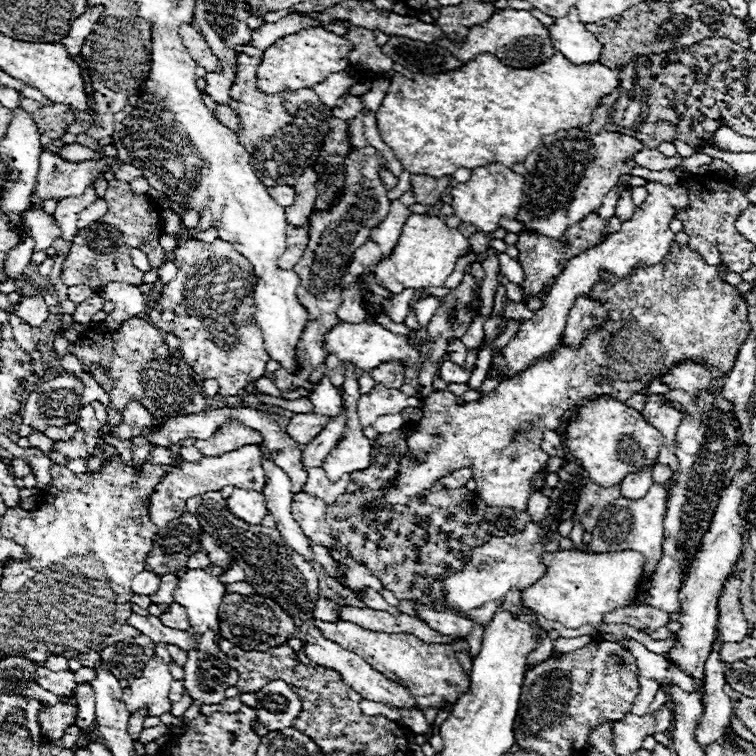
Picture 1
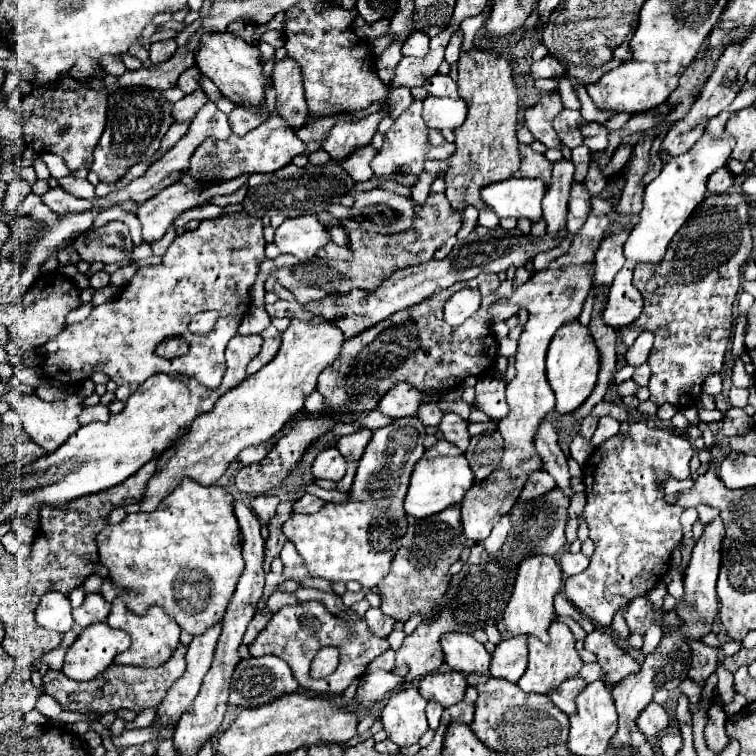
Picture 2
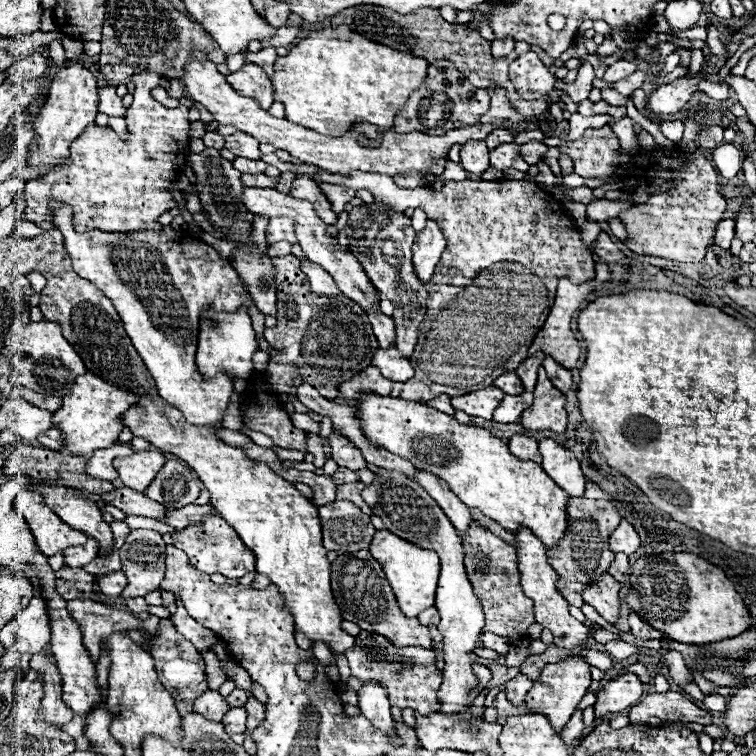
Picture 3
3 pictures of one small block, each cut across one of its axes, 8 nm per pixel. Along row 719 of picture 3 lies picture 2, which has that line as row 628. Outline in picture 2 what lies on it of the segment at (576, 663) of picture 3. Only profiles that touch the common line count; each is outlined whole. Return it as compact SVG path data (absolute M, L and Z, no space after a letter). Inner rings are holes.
M552 622L550 628L548 628L548 636L550 636L550 642L544 644L542 640L534 638L534 636L528 636L528 650L530 650L530 656L528 656L528 668L524 672L524 676L518 680L518 686L524 690L524 692L538 692L538 694L546 694L548 690L556 688L562 684L562 680L566 680L568 676L576 676L580 672L580 668L584 666L582 658L578 656L576 652L576 638L574 634L570 632L570 628L564 624L564 622Z

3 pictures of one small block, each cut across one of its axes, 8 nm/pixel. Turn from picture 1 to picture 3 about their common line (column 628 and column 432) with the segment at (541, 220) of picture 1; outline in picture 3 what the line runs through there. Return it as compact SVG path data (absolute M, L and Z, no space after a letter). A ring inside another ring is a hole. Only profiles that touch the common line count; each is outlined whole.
M190 62L186 64L186 74L180 80L188 92L188 96L202 104L208 112L212 112L214 120L220 124L232 124L236 130L246 132L254 136L262 144L274 144L280 150L286 150L294 158L300 158L302 162L320 166L330 172L348 174L350 170L362 170L362 172L378 172L386 176L394 176L404 170L418 170L418 172L430 172L430 174L442 174L446 152L452 144L464 144L468 140L486 140L490 132L504 130L508 124L478 124L472 128L460 128L452 130L446 136L428 136L422 132L406 132L398 134L392 130L380 132L378 126L368 122L356 122L346 134L342 136L324 136L318 132L312 132L304 126L298 126L286 118L272 118L266 110L256 106L256 100L242 98L234 92L234 88L226 82L226 78L216 70L216 64L212 62Z

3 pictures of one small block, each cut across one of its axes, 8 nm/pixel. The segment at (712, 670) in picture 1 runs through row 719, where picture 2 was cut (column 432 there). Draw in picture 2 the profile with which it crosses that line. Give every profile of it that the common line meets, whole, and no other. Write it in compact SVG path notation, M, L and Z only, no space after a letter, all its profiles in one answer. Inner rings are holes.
M430 702L430 704L428 704L428 708L426 708L426 716L428 716L428 724L430 724L432 730L438 728L442 712L444 712L444 708L442 708L440 704L436 704L436 702Z

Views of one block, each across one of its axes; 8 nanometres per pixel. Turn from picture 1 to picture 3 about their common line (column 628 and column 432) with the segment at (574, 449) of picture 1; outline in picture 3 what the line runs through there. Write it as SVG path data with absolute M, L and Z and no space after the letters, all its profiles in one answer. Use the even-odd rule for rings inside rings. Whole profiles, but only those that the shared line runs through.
M362 394L358 402L362 430L374 440L372 444L380 444L380 448L410 460L416 468L436 474L466 506L482 510L508 532L516 534L520 528L528 528L546 548L562 540L568 524L566 508L570 496L550 480L540 464L518 460L492 432L460 424L424 402L378 394Z

